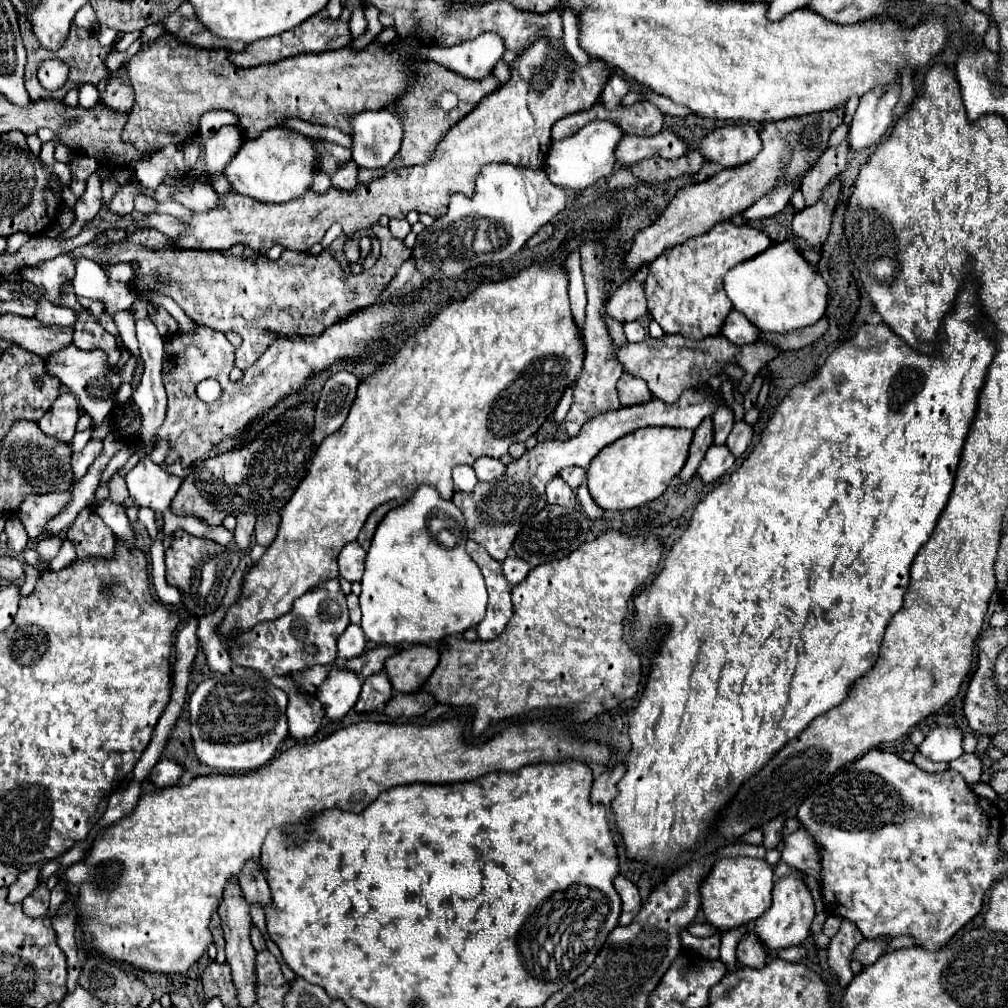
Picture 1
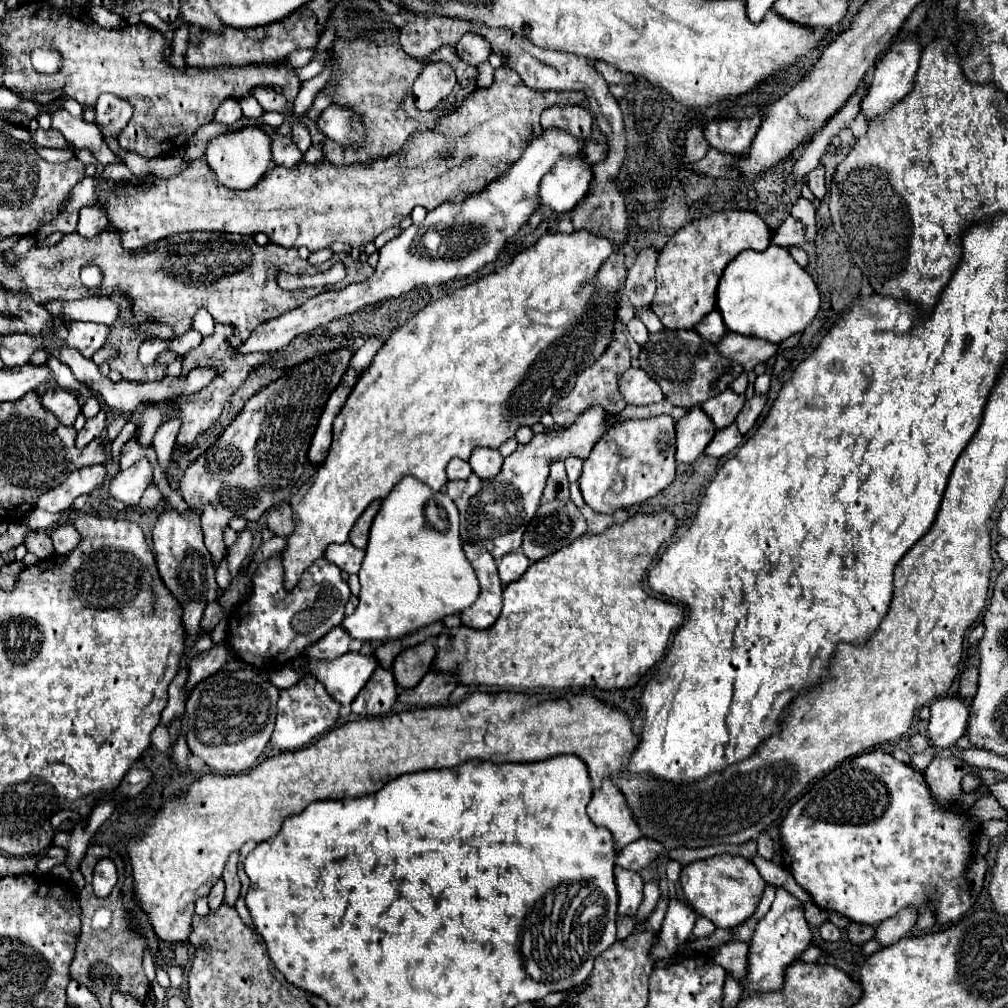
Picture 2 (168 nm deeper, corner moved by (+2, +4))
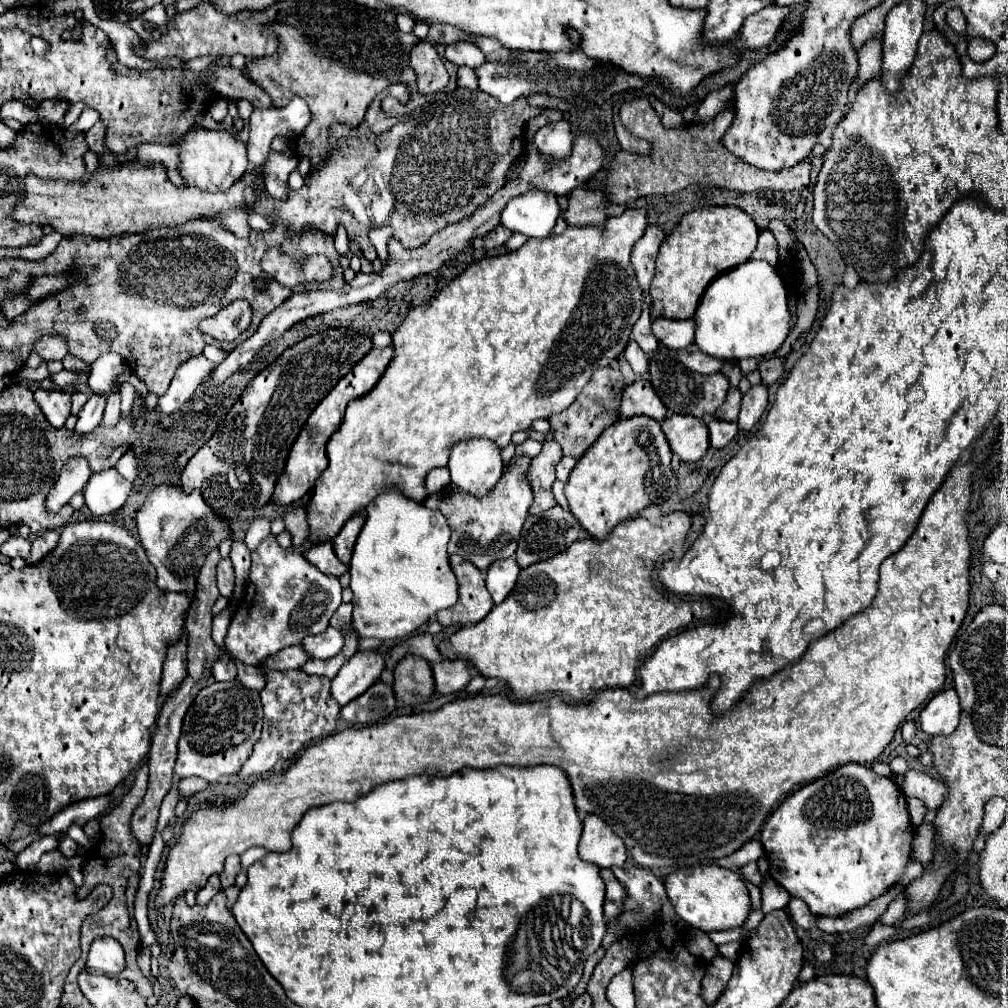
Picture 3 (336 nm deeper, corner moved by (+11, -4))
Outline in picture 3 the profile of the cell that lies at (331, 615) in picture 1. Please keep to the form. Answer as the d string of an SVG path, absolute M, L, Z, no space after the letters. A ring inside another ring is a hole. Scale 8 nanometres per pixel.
M269 534L253 552L249 580L251 598L235 612L225 636L225 646L233 658L251 666L259 666L267 656L285 646L299 644L307 634L325 632L329 618L341 604L343 588L339 580L321 574L305 560L301 550L281 548L275 534Z

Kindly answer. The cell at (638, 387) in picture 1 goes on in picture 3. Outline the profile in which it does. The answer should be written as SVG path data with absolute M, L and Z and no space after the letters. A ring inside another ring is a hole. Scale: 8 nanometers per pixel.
M647 378L635 380L635 384L627 386L623 390L621 400L621 418L633 418L633 416L649 416L657 422L667 418L667 408L661 402L661 398L653 392L653 386Z

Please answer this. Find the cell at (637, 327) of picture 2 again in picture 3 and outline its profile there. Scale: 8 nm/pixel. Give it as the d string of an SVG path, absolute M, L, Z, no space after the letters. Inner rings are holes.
M629 342L627 344L627 348L625 348L625 358L627 358L627 362L631 364L631 368L633 368L633 372L635 372L635 376L641 376L641 374L645 374L647 370L649 370L649 358L647 358L647 354L639 348L639 344L637 342Z

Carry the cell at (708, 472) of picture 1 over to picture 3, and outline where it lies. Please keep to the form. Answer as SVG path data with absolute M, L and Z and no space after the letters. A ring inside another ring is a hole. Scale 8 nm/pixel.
M717 418L709 420L709 438L711 438L713 448L727 446L737 432L739 432L737 422L727 422L727 420L717 420Z

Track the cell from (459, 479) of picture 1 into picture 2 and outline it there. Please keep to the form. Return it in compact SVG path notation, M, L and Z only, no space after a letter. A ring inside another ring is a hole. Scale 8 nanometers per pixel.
M452 458L448 462L446 472L448 472L448 480L468 480L472 474L472 468L468 462L464 462L460 458Z

